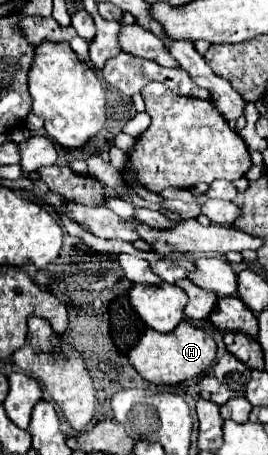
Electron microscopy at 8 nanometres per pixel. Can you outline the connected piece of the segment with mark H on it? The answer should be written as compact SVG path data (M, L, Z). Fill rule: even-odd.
M180 321L178 327L170 333L158 333L154 329L146 329L140 341L128 351L130 365L150 383L164 383L164 385L176 385L186 379L192 379L200 373L204 373L208 367L212 367L216 357L216 343L214 339L204 331L188 321Z

